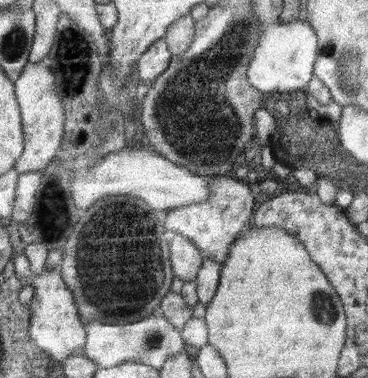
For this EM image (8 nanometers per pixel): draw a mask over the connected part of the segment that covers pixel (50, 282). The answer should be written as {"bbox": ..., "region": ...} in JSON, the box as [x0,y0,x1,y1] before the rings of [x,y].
{"bbox":[17,249,88,362],"region":[[[21,249],[17,253],[17,272],[23,278],[27,278],[29,283],[37,290],[35,299],[30,305],[32,311],[31,317],[31,335],[32,340],[46,352],[49,352],[53,358],[65,362],[71,357],[84,355],[84,350],[88,344],[88,327],[81,317],[80,308],[76,302],[76,294],[70,289],[65,281],[60,268],[47,270],[43,274],[34,274],[32,262]]]}

